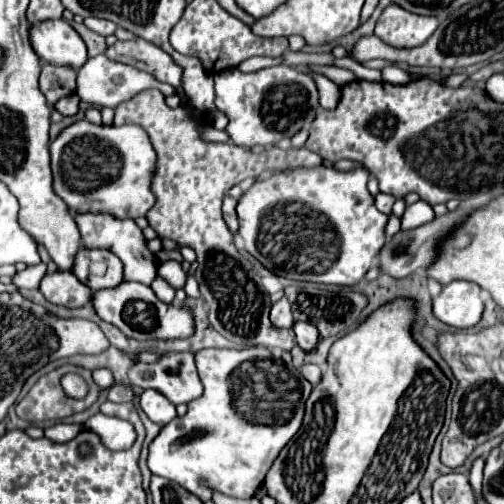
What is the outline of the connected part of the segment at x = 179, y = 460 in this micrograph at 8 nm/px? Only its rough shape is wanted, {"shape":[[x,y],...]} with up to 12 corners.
{"shape":[[202,349],[202,397],[148,469],[254,497],[312,385],[268,349]]}

